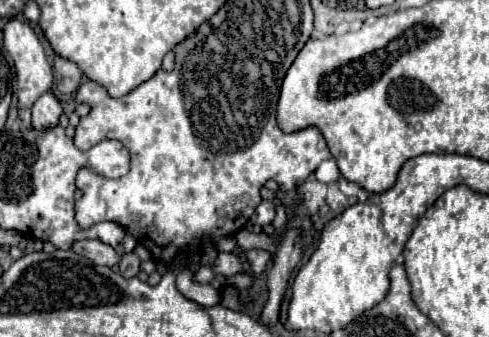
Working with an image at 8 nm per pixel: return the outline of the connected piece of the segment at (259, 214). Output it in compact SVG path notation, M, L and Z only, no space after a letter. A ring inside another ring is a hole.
M261 200L261 204L257 206L251 220L253 220L253 224L267 226L273 222L273 218L275 218L275 202L273 200Z

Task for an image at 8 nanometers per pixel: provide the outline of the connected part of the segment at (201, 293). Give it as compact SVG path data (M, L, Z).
M185 268L185 270L181 270L177 274L177 290L185 298L189 298L189 300L193 300L193 302L197 302L201 306L215 306L219 302L219 298L221 298L219 292L213 286L195 282L193 272L189 268Z

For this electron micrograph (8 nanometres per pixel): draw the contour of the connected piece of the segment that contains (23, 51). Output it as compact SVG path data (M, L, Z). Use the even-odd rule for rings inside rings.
M11 18L7 20L7 24L3 26L3 46L5 50L11 54L15 70L17 70L17 86L19 86L19 108L31 108L33 102L51 90L53 84L53 72L49 66L49 60L45 56L45 50L39 42L39 38L35 36L33 28L21 20L21 18Z

